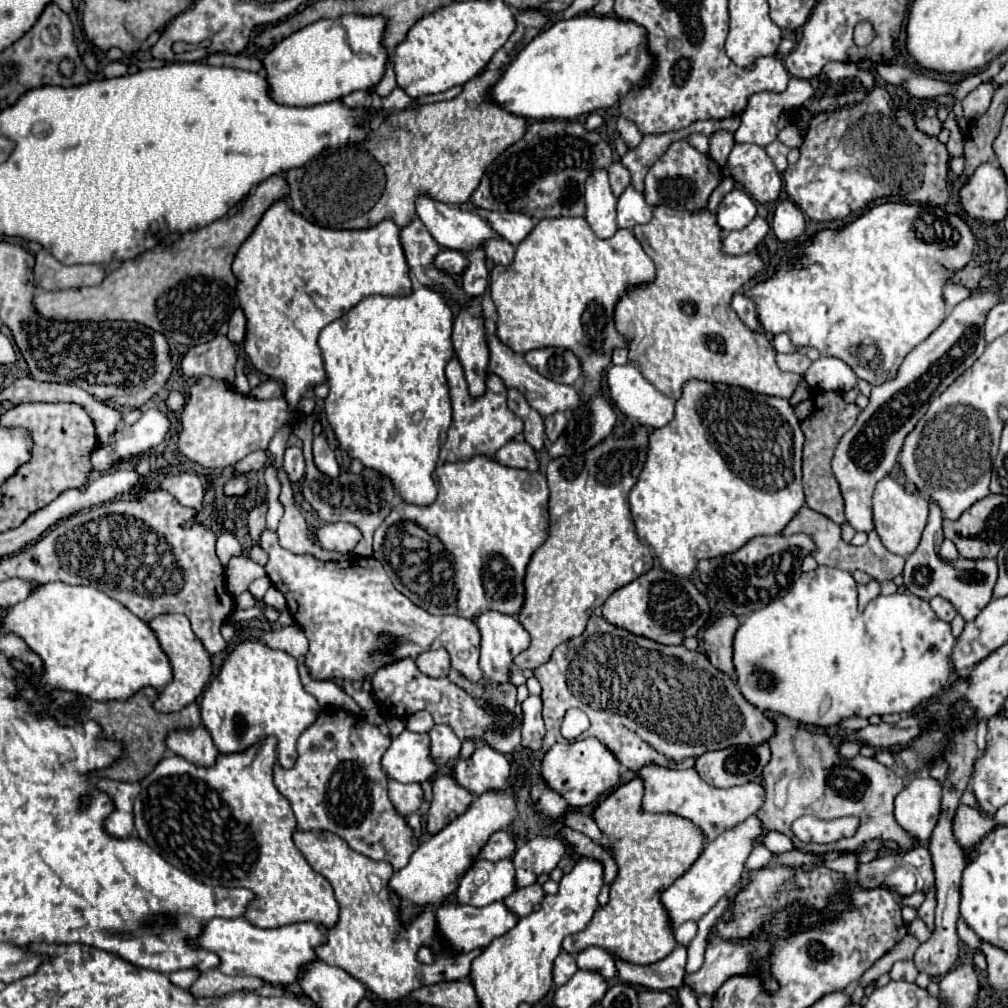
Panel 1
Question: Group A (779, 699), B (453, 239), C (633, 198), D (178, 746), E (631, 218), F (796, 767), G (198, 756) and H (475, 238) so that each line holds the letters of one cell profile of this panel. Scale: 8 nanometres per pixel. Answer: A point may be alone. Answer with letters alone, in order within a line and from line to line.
A
B H
C E
D G
F

